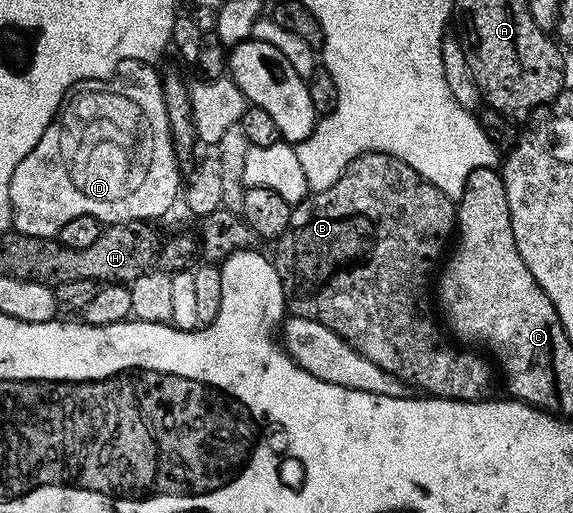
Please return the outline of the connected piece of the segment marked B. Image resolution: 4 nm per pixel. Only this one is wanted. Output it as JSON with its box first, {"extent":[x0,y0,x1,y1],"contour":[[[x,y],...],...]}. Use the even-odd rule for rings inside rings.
{"extent":[274,151,492,400],"contour":[[[368,151],[365,155],[360,155],[354,161],[350,161],[350,165],[341,178],[334,185],[330,185],[330,189],[315,192],[311,197],[303,199],[301,203],[295,204],[292,208],[290,225],[286,229],[286,233],[282,233],[275,244],[275,247],[277,247],[276,255],[274,254],[276,272],[282,281],[282,289],[284,290],[285,308],[292,315],[313,319],[322,325],[326,325],[326,329],[334,329],[334,333],[338,333],[338,337],[347,341],[355,351],[362,353],[362,357],[366,357],[366,361],[374,361],[374,365],[378,365],[387,375],[393,375],[409,388],[421,387],[424,390],[421,392],[441,399],[483,400],[489,394],[487,391],[492,387],[492,371],[488,368],[489,360],[475,350],[461,349],[459,346],[456,346],[457,348],[451,347],[444,340],[445,332],[442,330],[438,319],[438,324],[436,324],[436,319],[432,316],[432,307],[434,311],[434,276],[437,274],[438,268],[441,266],[442,260],[454,239],[456,208],[457,204],[449,195],[442,193],[441,189],[436,188],[430,181],[423,179],[410,165],[404,164],[403,161],[396,159],[393,155],[388,155],[384,151]]]}

